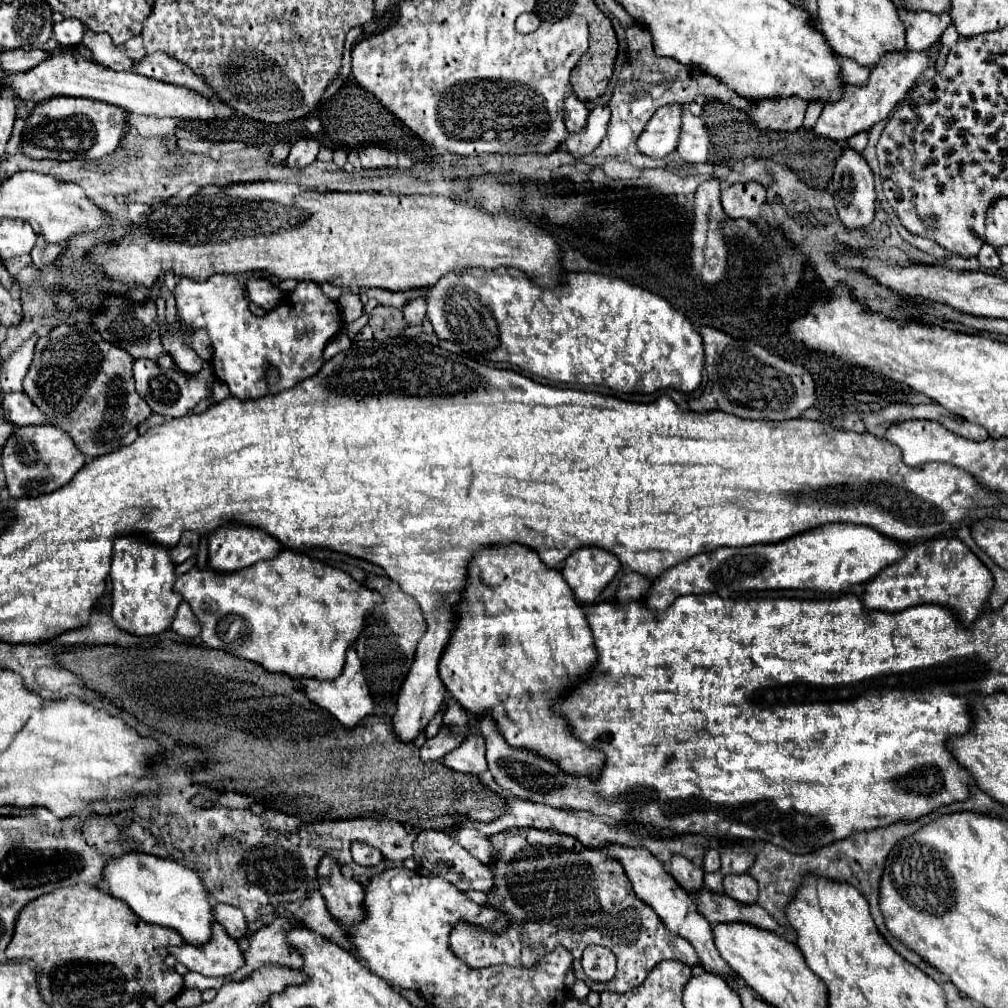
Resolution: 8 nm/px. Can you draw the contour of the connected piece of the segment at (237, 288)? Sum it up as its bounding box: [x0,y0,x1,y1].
[173,274,343,400]

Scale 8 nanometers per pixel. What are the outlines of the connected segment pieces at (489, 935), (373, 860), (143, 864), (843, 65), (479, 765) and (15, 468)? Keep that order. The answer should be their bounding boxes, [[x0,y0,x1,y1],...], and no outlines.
[[449,828,699,994],[351,842,383,866],[101,852,213,944],[835,54,869,84],[443,736,487,774],[1,424,85,498]]

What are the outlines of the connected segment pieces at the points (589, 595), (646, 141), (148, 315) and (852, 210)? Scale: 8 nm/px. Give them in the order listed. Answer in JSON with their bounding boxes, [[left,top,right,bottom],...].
[[563,546,621,604],[637,104,683,158],[93,298,167,362],[833,146,875,228]]

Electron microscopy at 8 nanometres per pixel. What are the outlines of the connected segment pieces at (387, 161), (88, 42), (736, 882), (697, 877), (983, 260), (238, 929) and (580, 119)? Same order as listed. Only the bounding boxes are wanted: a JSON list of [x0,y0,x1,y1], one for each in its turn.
[[359,144,397,168],[81,26,133,70],[723,874,757,904],[669,854,703,892],[977,242,1001,270],[215,904,247,938],[565,90,587,132]]

